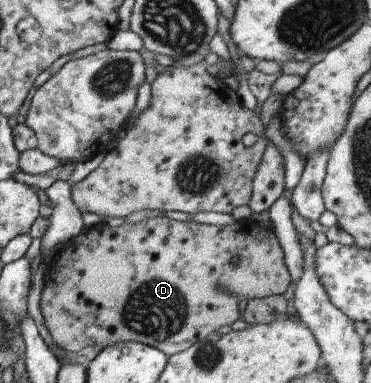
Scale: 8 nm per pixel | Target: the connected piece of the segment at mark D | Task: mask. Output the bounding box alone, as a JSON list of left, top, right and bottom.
[40,217,291,358]

